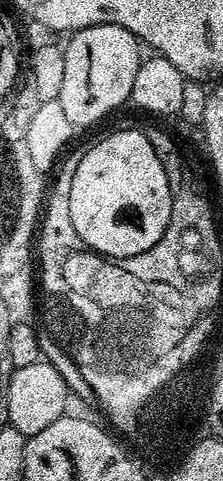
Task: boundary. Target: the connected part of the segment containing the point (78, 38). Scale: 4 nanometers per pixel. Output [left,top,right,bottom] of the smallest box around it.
[59,24,142,129]

